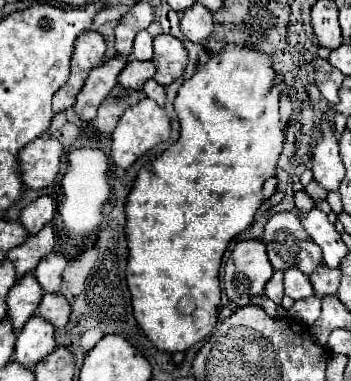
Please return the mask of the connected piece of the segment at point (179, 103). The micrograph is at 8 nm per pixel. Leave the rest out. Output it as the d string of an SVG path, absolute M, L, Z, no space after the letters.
M225 48L225 52L213 54L209 58L207 66L199 68L193 74L193 78L185 80L183 86L179 88L179 94L175 98L175 112L181 120L179 140L173 146L169 146L155 162L151 162L151 166L139 170L135 184L127 196L127 204L125 204L125 214L127 214L125 236L127 236L127 246L129 246L129 260L127 260L125 276L127 276L127 286L131 292L133 314L135 314L137 324L143 328L145 336L149 338L149 342L157 350L167 352L167 354L189 350L191 346L201 342L205 336L209 336L209 332L213 330L213 326L217 322L217 310L221 304L221 288L219 288L219 276L217 276L221 258L223 258L229 242L251 226L255 212L263 204L263 184L267 178L271 178L275 174L277 158L281 154L283 140L285 140L283 124L279 120L279 90L275 90L275 72L269 64L269 56L265 56L263 52L253 52L247 48Z

